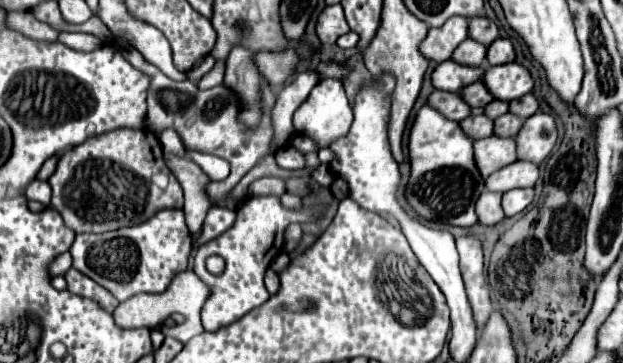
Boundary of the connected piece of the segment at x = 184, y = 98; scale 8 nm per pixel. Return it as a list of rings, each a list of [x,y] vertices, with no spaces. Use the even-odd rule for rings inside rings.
[[[116,42],[114,44],[120,54],[138,70],[146,72],[152,80],[150,90],[148,90],[148,120],[150,120],[150,130],[156,132],[156,136],[166,130],[172,128],[182,144],[188,150],[196,150],[196,152],[204,152],[204,154],[214,154],[220,156],[230,162],[230,176],[222,182],[210,182],[208,184],[208,196],[214,202],[214,206],[222,206],[222,208],[238,208],[238,200],[230,198],[232,188],[240,182],[240,180],[248,173],[248,170],[262,158],[266,156],[266,152],[270,150],[270,142],[272,142],[272,124],[270,124],[270,108],[276,102],[276,94],[272,92],[272,88],[268,84],[264,84],[262,88],[262,100],[264,100],[264,116],[262,116],[262,124],[256,130],[246,130],[238,120],[238,98],[232,90],[228,90],[224,84],[214,86],[210,90],[200,90],[196,82],[184,80],[184,82],[174,82],[168,76],[164,76],[156,66],[146,64],[142,54],[138,50],[132,50],[130,46],[126,46],[124,42]]]

